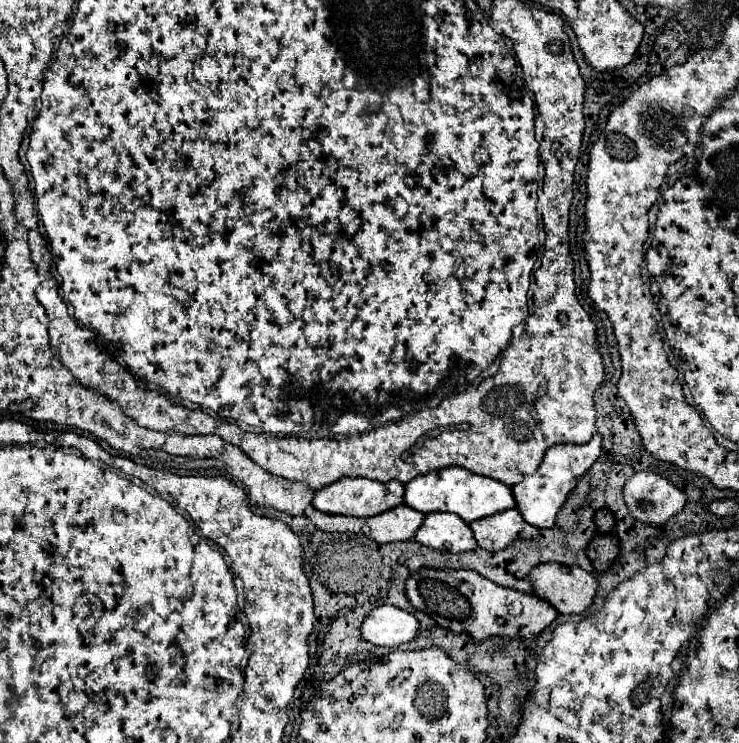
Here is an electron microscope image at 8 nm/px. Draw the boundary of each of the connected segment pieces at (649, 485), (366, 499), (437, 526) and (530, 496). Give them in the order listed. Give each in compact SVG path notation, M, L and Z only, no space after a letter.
M640 471L626 481L624 501L634 519L662 525L684 507L686 495L658 473Z
M364 477L340 479L340 481L332 483L330 487L322 487L320 491L314 491L314 499L312 499L312 505L318 511L352 515L352 517L374 517L374 515L380 515L400 503L404 503L404 485L400 481L380 483L380 481L364 479Z
M444 511L424 517L424 527L420 527L416 533L416 541L436 551L448 553L462 553L478 547L472 529L458 515Z
M598 433L584 445L558 443L554 447L550 447L546 451L540 467L536 469L536 473L524 475L524 479L512 487L514 499L516 499L516 509L522 513L522 517L534 527L552 527L558 509L566 501L566 495L574 489L578 477L584 475L594 465L594 461L600 457L600 451L602 451L602 437Z

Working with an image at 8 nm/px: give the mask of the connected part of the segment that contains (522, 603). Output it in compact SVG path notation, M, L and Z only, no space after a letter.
M420 569L406 579L406 597L416 611L428 613L440 627L452 631L466 631L476 641L492 635L510 639L530 639L544 631L556 617L558 611L548 607L546 601L536 595L526 595L514 589L500 587L476 571L440 571Z

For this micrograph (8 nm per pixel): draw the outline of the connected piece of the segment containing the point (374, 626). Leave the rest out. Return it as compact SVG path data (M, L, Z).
M382 605L370 611L360 631L362 639L366 639L368 643L394 649L416 637L418 621L412 613L406 613L392 605Z

